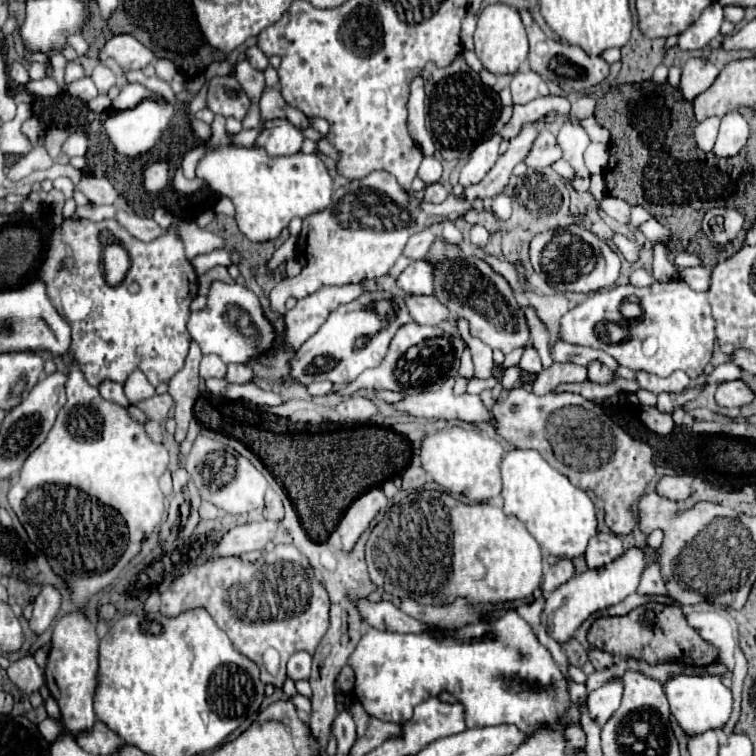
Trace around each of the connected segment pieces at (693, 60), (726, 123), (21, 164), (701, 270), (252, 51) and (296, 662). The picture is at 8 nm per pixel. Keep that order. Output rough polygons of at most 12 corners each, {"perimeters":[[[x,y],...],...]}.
{"perimeters":[[[700,57],[682,67],[680,89],[686,101],[706,91],[718,69]],[[738,111],[722,117],[714,153],[732,157],[746,145],[748,123]],[[34,147],[10,167],[8,179],[20,181],[50,165],[44,147]],[[684,267],[678,277],[694,291],[710,285],[708,267]],[[256,45],[246,49],[246,59],[252,67],[264,71],[266,57]],[[298,651],[288,659],[288,677],[310,677],[312,655]]]}

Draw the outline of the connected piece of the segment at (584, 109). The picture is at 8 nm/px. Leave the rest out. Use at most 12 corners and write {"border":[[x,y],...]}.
{"border":[[590,96],[572,104],[579,119],[593,115],[596,102]]}

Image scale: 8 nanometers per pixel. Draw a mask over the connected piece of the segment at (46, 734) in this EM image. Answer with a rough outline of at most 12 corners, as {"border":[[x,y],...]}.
{"border":[[44,719],[38,725],[46,741],[54,741],[60,735],[60,723]]}

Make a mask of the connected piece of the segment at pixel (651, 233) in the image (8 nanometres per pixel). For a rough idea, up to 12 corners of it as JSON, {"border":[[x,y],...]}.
{"border":[[656,219],[640,227],[650,243],[670,243],[670,231]]}

